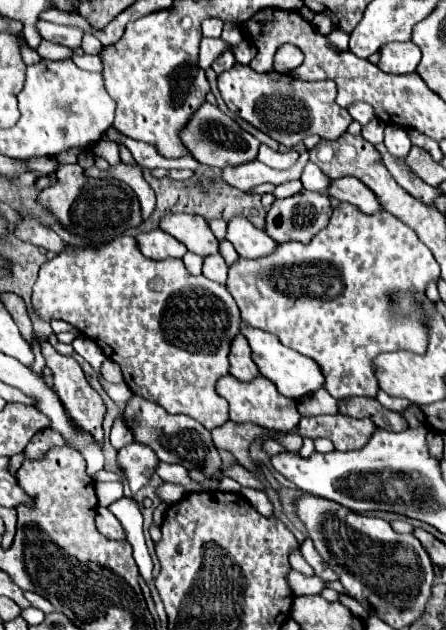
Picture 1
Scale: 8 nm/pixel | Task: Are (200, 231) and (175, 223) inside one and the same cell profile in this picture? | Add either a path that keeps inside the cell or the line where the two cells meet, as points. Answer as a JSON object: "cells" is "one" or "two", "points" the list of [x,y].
{"cells":"one","points":[[187,224]]}

